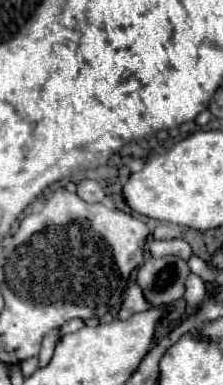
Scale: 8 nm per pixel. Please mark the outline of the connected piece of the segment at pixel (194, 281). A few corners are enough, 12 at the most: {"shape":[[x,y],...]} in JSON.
{"shape":[[197,274],[185,282],[185,300],[189,306],[205,300],[205,284]]}

